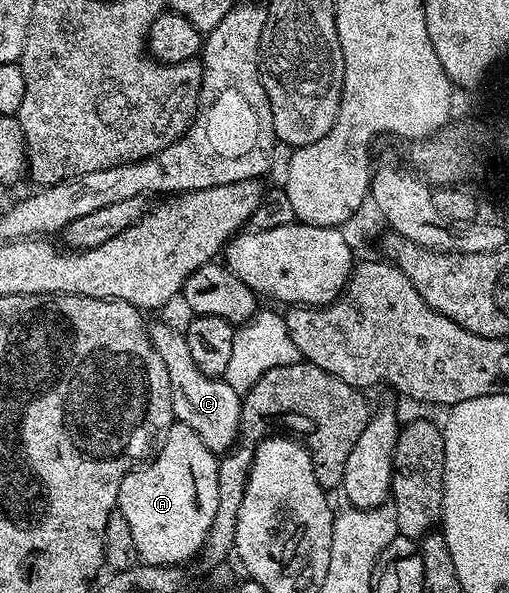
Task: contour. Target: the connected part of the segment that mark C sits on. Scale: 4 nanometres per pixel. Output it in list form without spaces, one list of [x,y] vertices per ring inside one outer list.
[[[169,324],[148,325],[149,337],[163,358],[163,366],[167,366],[167,374],[173,391],[173,415],[180,423],[191,426],[199,438],[203,438],[203,446],[214,454],[224,454],[237,443],[241,430],[241,398],[242,395],[228,385],[226,380],[203,374],[199,366],[191,359],[191,350],[187,350],[184,331],[180,327],[172,328]]]

